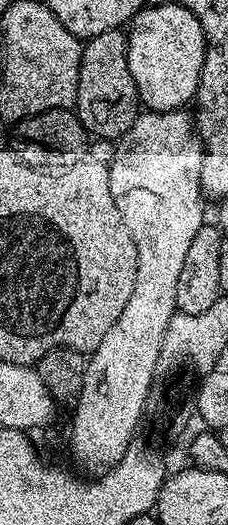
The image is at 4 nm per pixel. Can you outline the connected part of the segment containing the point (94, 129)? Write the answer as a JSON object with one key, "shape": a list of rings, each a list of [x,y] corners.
{"shape":[[[119,29],[108,33],[96,33],[96,37],[85,40],[80,61],[80,77],[78,78],[78,98],[76,100],[76,114],[78,120],[86,126],[91,136],[99,139],[117,141],[130,128],[140,114],[140,100],[136,81],[132,81],[132,72],[128,69],[128,41],[127,32]]]}

